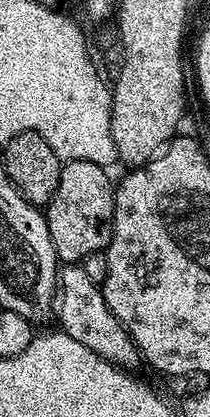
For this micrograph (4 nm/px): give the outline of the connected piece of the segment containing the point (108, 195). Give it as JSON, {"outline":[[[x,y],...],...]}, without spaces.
{"outline":[[[75,160],[62,165],[59,188],[44,211],[51,232],[51,244],[62,263],[80,264],[87,256],[109,249],[115,208],[115,182],[109,179],[109,173],[106,167],[91,164],[87,160]]]}

